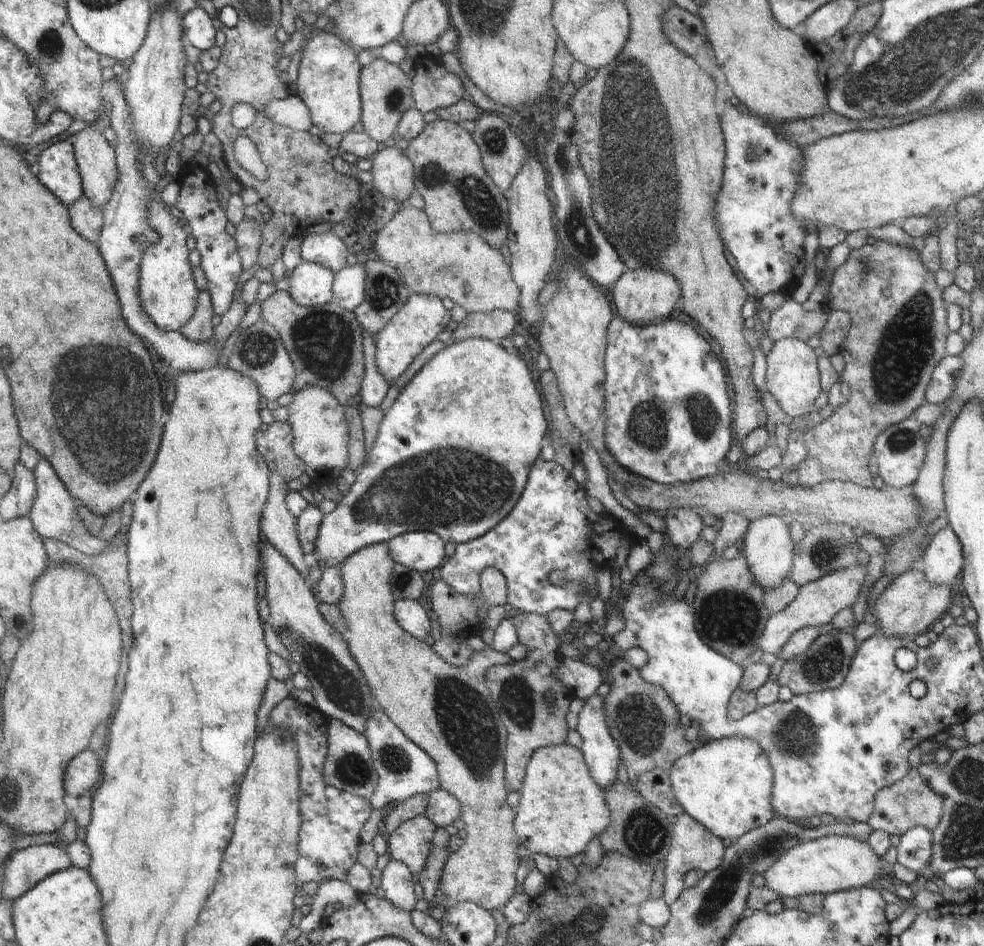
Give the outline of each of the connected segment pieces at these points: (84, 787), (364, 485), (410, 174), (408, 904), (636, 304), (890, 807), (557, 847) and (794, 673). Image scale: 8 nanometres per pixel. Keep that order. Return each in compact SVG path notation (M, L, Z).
M91 748L72 761L67 774L67 792L76 797L88 795L102 780L102 762Z
M469 338L453 342L435 354L401 391L380 424L378 436L368 456L368 463L360 467L360 472L344 498L336 502L336 505L322 519L314 553L323 569L341 567L348 557L354 556L363 546L390 541L391 538L412 531L430 531L439 534L444 542L454 542L454 544L467 543L483 537L489 530L494 529L518 502L527 483L530 469L536 458L540 456L546 428L550 428L544 420L542 400L532 382L528 366L518 356L514 356L514 353L504 350L502 345L498 346L488 339Z
M383 146L372 157L373 187L389 199L408 205L408 198L415 190L414 163L394 147Z
M391 859L381 870L381 886L385 898L400 911L411 913L416 908L414 885L412 874L403 862Z
M650 267L630 269L610 288L613 305L618 317L628 322L644 326L658 323L658 320L670 316L670 312L680 302L679 280L668 271L652 270Z
M913 768L902 781L886 789L880 789L875 797L874 813L868 819L873 830L884 830L890 834L902 836L907 830L915 826L923 826L930 830L935 829L943 815L942 797L936 794L916 768Z
M562 743L536 749L536 758L528 766L528 782L519 790L515 833L529 854L547 854L571 858L583 852L586 845L608 826L610 809L604 788L592 778L580 749Z
M837 631L818 638L806 652L783 664L779 674L779 686L788 686L794 695L803 695L838 688L850 672L851 662L857 652L853 631Z

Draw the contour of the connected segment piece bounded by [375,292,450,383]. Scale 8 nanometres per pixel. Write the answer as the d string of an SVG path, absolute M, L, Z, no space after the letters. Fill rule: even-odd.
M417 292L410 298L395 314L394 319L375 336L376 362L385 379L391 383L391 380L400 378L400 374L412 364L412 360L424 350L424 346L428 346L438 334L441 334L448 322L450 312L444 308L439 296Z

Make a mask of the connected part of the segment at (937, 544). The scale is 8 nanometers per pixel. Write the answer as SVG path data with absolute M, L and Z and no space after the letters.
M947 526L937 532L930 545L923 550L918 566L929 583L952 584L964 566L962 543L955 531Z

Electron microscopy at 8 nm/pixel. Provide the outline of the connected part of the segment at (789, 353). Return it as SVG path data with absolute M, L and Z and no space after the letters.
M782 339L774 343L766 360L766 388L776 399L780 408L793 417L810 413L810 408L814 408L814 402L820 396L820 374L818 374L814 349L800 339Z

